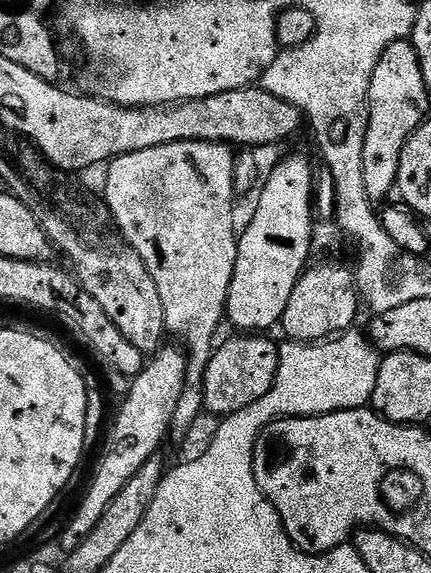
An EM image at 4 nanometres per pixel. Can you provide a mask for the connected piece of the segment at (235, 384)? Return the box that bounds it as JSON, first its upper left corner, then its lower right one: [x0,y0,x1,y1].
[205,335,281,419]

